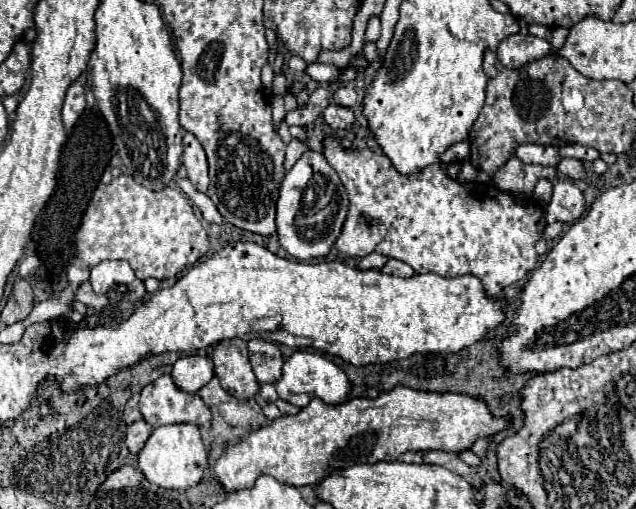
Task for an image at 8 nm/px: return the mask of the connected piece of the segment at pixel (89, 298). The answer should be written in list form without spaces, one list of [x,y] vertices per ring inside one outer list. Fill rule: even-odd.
[[[83,282],[77,292],[75,292],[75,300],[83,302],[85,306],[91,306],[91,308],[97,308],[97,310],[103,310],[109,306],[109,300],[105,300],[105,296],[97,296],[91,288],[89,282]]]

